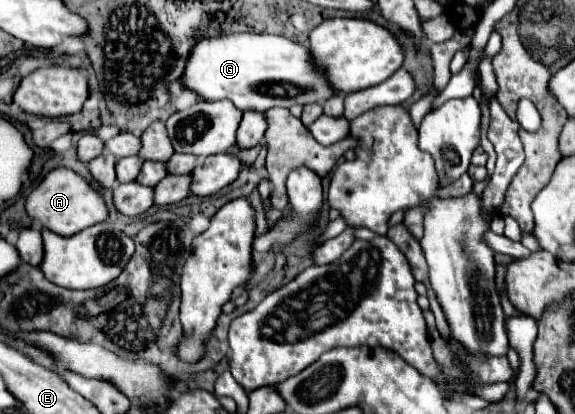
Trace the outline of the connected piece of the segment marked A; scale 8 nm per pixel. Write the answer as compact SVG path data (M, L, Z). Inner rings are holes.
M57 167L45 175L45 179L29 193L25 209L37 225L61 237L65 235L71 237L107 219L107 207L103 203L103 197L87 181L83 181L75 171L65 169L65 167Z

